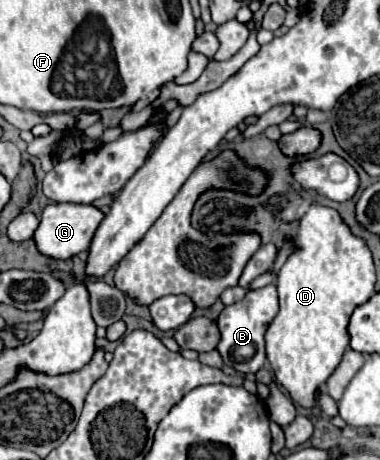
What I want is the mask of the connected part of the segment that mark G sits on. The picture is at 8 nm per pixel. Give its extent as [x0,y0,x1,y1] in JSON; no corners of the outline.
[33,204,103,260]

